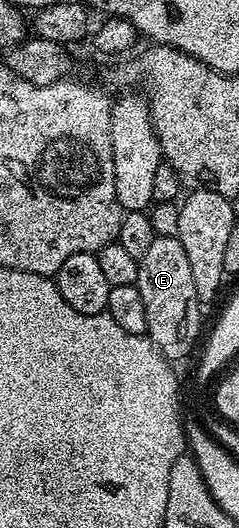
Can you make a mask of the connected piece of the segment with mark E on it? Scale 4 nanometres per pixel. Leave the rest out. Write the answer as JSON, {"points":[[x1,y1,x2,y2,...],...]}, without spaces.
{"points":[[154,236,147,254,137,261,137,289,143,298,143,310,147,313,147,330,153,331,157,349,170,362,186,359,186,348,193,340,197,329,197,309,195,281,191,275,191,265,183,250,183,242,177,236]]}

